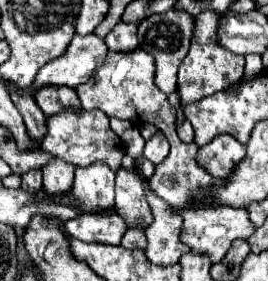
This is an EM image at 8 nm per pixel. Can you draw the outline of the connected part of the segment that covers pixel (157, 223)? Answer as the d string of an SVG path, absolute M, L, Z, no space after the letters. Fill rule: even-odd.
M138 171L138 175L144 181L144 191L146 191L152 215L154 215L152 225L146 229L146 239L148 239L146 257L154 265L176 265L180 257L190 251L180 241L182 217L174 213L174 209L164 199L160 199L158 195L150 191L148 179L142 175L142 171Z

